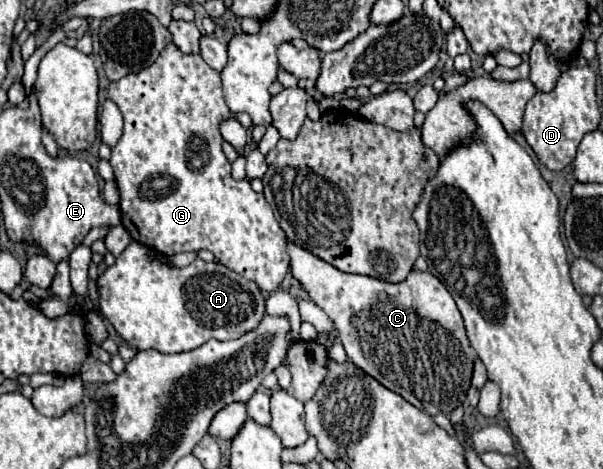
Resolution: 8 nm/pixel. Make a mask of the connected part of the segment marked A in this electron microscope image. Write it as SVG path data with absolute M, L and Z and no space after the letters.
M135 240L121 252L121 256L117 256L113 266L109 266L103 274L99 274L97 290L101 314L113 324L119 336L135 350L155 348L163 354L175 354L199 348L209 338L233 340L253 330L265 316L265 296L261 294L257 284L245 280L241 274L225 268L223 264L203 260L195 260L185 268L167 266L159 260L151 260L147 256L147 246Z

